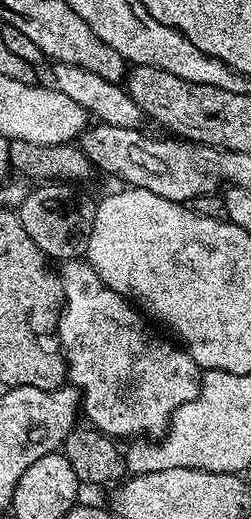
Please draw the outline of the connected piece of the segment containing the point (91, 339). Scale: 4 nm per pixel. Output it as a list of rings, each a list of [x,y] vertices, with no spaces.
[[[69,260],[62,266],[65,267],[59,270],[59,281],[63,287],[63,309],[57,320],[56,335],[61,339],[68,381],[81,392],[84,417],[86,414],[92,425],[114,440],[141,440],[156,435],[153,434],[156,430],[164,431],[169,417],[183,404],[195,400],[199,392],[199,367],[195,360],[191,360],[189,353],[172,341],[160,342],[141,334],[128,342],[125,339],[127,300],[124,296],[105,285],[88,261]]]

